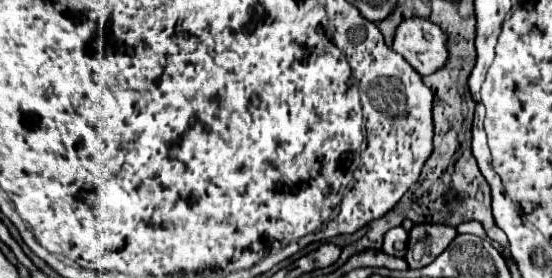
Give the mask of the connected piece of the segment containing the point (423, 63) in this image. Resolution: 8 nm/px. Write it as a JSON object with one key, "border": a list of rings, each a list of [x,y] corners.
{"border":[[[405,18],[395,32],[393,46],[421,76],[433,74],[447,60],[445,34],[429,18]]]}

